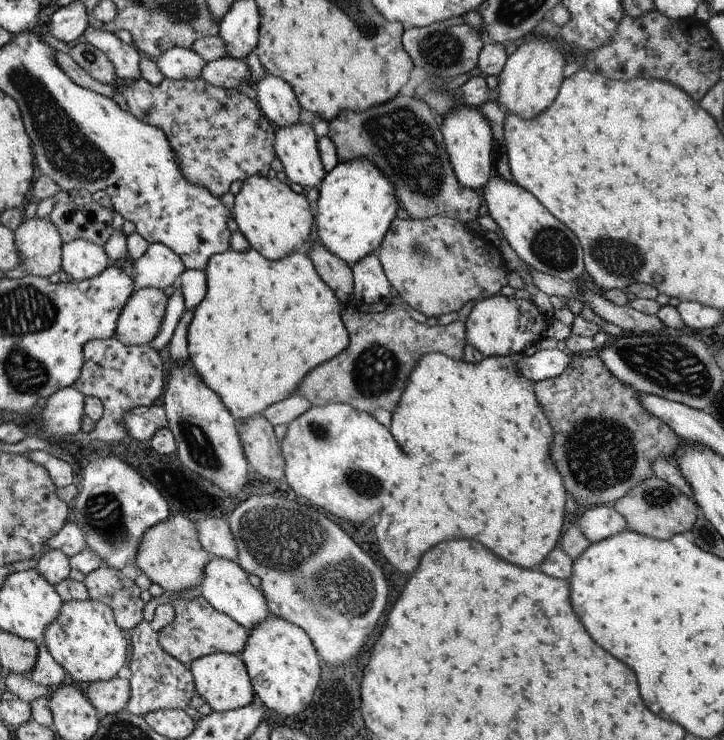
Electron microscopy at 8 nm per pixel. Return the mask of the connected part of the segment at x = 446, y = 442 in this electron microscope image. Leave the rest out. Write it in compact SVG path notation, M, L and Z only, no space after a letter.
M524 352L484 357L480 362L470 363L442 353L428 353L412 369L397 408L391 414L389 429L408 456L412 454L432 464L436 460L436 464L434 480L424 480L424 486L402 486L394 492L394 508L380 512L384 522L380 548L400 572L416 570L426 550L454 538L480 540L496 556L522 568L538 566L558 544L564 526L566 490L550 458L554 442L551 422L537 399L532 381L517 371L517 361L523 356L526 356Z

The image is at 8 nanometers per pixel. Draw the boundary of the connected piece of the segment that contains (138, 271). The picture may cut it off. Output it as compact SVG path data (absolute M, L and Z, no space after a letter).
M151 243L144 255L132 264L129 274L136 291L144 287L164 290L178 285L180 275L186 269L180 256L168 245Z

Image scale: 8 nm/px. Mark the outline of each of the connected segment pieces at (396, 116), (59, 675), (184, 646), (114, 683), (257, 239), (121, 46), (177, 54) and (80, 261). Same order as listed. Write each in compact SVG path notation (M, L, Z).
M398 94L390 102L384 102L362 112L342 111L329 122L327 136L335 144L339 162L366 157L383 170L384 174L396 185L396 198L400 208L407 210L413 219L427 219L440 215L467 224L469 220L479 218L479 208L483 202L480 201L480 196L474 189L462 186L456 178L441 128L434 118L434 112L426 102L416 97Z
M43 642L38 643L36 666L32 668L28 676L34 684L40 684L49 690L56 690L69 681L64 668L61 668L52 658Z
M164 591L159 597L152 597L143 608L143 620L152 622L154 610L160 604L172 604L175 617L168 625L159 630L159 645L163 651L179 660L182 664L190 664L200 657L212 653L228 653L238 655L246 648L247 627L242 626L235 619L216 610L201 594L191 601L176 593Z
M116 676L110 681L93 682L87 693L102 715L116 714L125 709L130 698L129 680Z
M270 174L268 177L254 175L247 178L242 183L240 191L235 195L232 210L234 210L232 214L239 231L246 237L246 240L249 240L250 246L271 261L287 257L295 250L303 250L309 241L312 224L315 224L315 217L312 216L305 192L281 182L274 174Z
M90 24L84 31L82 39L107 54L107 57L114 62L115 70L122 80L142 77L139 67L142 53L135 46L126 44L116 32L97 29Z
M184 47L167 50L155 61L164 77L182 80L200 78L207 63L195 50Z
M76 239L62 246L62 268L75 281L98 276L108 266L104 247L84 239Z

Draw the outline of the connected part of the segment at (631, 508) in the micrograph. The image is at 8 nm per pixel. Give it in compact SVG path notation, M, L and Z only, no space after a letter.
M656 476L648 477L633 486L613 506L626 519L628 529L660 540L668 540L680 533L689 535L700 512L691 497L676 485L672 486Z

